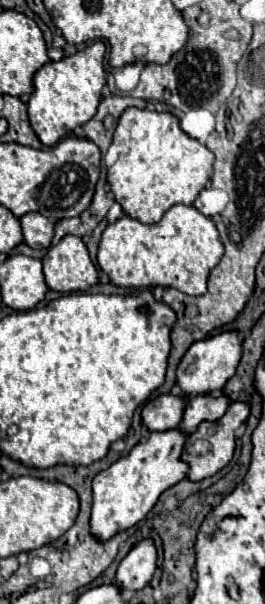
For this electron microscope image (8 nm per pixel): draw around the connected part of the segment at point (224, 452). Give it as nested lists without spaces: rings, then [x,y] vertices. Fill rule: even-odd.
[[[233,401],[221,419],[217,419],[217,421],[203,421],[197,427],[197,431],[193,431],[187,437],[185,447],[183,447],[183,461],[189,463],[189,473],[187,473],[189,479],[201,481],[205,477],[211,477],[211,475],[221,471],[231,461],[233,451],[235,451],[235,431],[247,419],[247,415],[249,415],[249,403]],[[199,443],[205,443],[205,445],[199,445]]]

